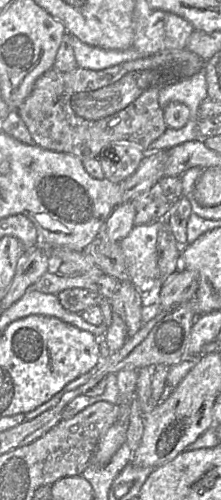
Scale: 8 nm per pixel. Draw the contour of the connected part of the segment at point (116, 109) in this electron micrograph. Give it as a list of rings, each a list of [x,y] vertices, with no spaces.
[[[185,48],[141,56],[98,71],[77,67],[69,72],[61,72],[52,67],[35,81],[17,112],[34,144],[47,150],[72,154],[80,160],[98,157],[108,146],[116,143],[133,144],[146,149],[168,128],[158,102],[160,90],[190,78],[202,70],[205,63],[197,54]]]

